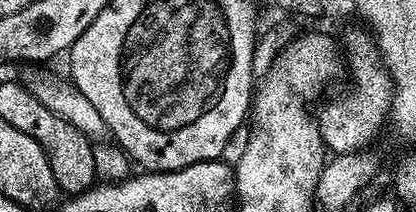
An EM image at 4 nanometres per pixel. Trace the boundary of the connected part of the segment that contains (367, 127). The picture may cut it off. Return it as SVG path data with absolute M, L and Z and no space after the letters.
M366 28L363 29L349 30L347 45L345 41L345 65L351 68L351 81L355 84L355 90L344 101L335 101L317 113L323 144L332 154L368 148L374 142L371 140L378 135L383 120L386 122L391 112L391 74L387 72L383 58L373 44L372 34Z

